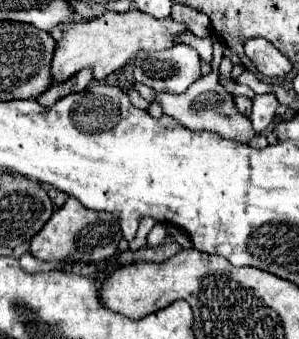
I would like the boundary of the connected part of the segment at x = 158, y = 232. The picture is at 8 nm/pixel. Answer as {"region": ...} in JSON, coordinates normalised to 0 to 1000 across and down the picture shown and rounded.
{"region":[[[525,661],[525,667],[498,684],[498,696],[492,696],[492,726],[532,726],[532,720],[552,708],[552,696],[559,696],[552,667],[545,667],[545,661]]]}

